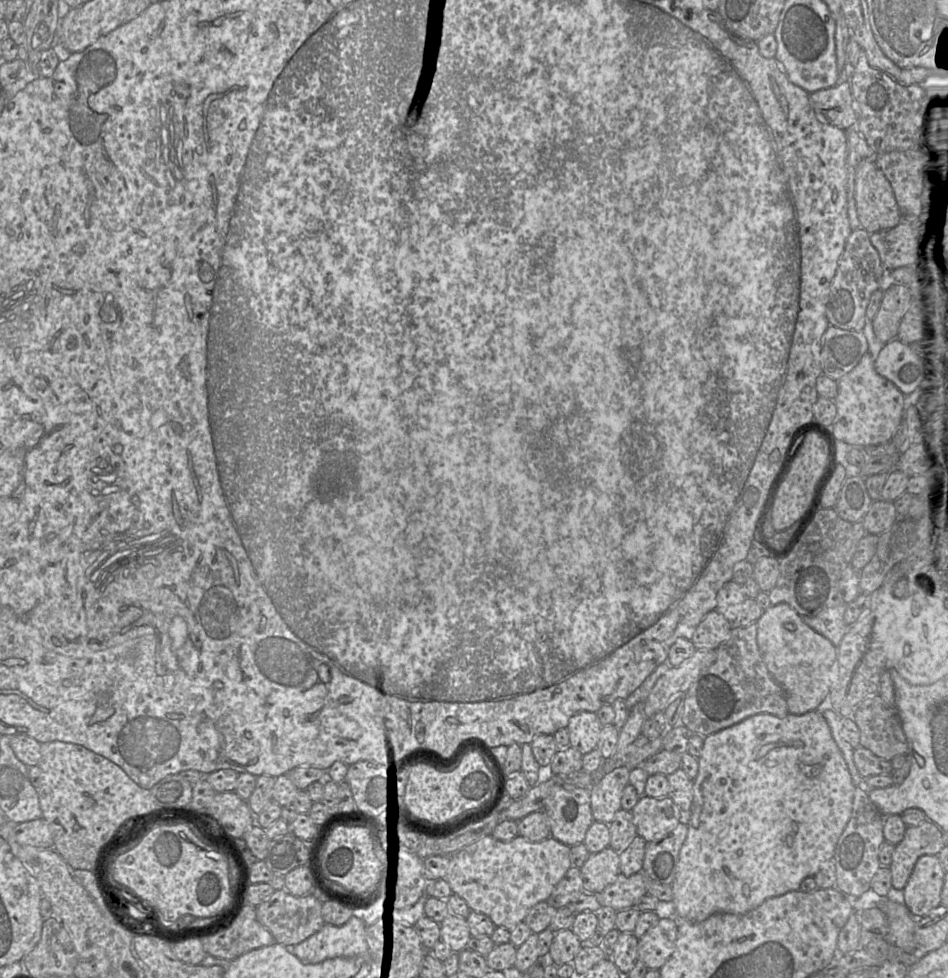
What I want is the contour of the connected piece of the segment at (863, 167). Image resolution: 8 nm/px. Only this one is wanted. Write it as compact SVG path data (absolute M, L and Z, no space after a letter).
M855 125L845 130L845 133L848 164L847 211L852 230L862 227L873 233L895 227L902 221L902 215L889 181L874 160L876 152L868 146Z

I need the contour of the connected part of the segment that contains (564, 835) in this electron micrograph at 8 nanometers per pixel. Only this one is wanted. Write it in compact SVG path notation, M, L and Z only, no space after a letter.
M573 784L555 786L542 811L547 815L551 837L569 847L583 843L587 830L595 821L590 788Z

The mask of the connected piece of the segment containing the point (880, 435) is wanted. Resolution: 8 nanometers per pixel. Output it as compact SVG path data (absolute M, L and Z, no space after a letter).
M867 352L850 372L837 380L838 392L834 398L836 416L830 426L819 426L820 434L824 434L827 427L833 440L857 446L881 444L895 436L901 422L906 396L894 383L877 373L874 366L876 357Z

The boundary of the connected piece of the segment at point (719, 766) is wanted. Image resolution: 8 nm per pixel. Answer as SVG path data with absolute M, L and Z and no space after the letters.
M810 711L801 715L789 713L784 717L768 713L748 717L733 726L706 736L698 762L699 771L694 779L693 803L687 823L688 835L680 850L676 877L671 884L678 920L701 922L716 913L746 913L768 898L799 890L805 878L813 877L824 863L832 860L837 842L851 817L856 786L821 711Z

